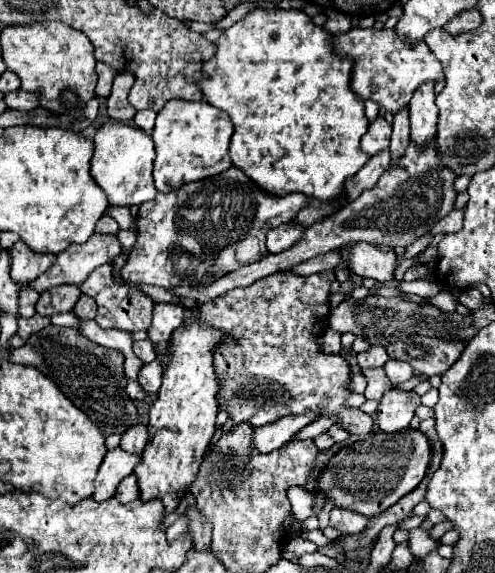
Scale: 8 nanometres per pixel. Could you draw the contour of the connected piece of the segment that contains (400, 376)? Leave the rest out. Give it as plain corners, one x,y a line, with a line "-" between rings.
388,360
386,366
386,376
392,380
392,384
400,384
400,382
406,382
414,376
414,370
408,362
400,362
400,360

